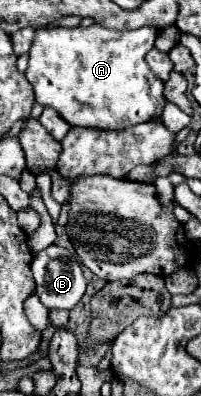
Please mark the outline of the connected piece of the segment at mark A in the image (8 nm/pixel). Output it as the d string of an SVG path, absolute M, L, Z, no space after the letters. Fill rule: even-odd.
M95 24L95 32L87 28L61 28L47 26L35 32L35 40L29 50L29 68L25 72L27 80L35 90L35 102L41 106L55 108L65 122L71 126L93 126L93 128L113 128L121 130L125 126L141 124L145 120L153 120L161 116L165 98L163 98L163 82L147 70L145 54L153 48L157 36L157 28L139 28L129 32L115 32Z

